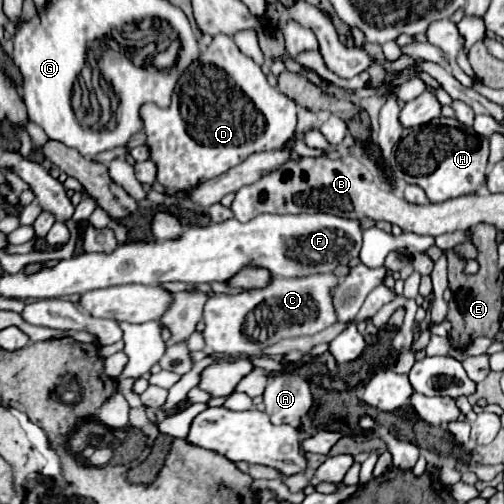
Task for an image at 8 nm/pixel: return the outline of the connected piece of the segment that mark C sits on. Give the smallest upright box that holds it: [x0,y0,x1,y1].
[203,272,339,354]

